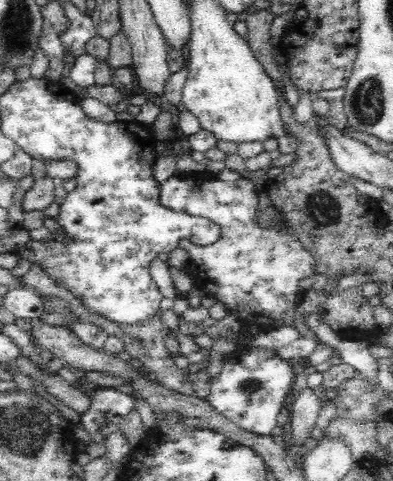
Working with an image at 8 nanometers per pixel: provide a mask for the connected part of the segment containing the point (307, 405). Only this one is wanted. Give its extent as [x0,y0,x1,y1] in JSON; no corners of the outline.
[288,387,321,447]

